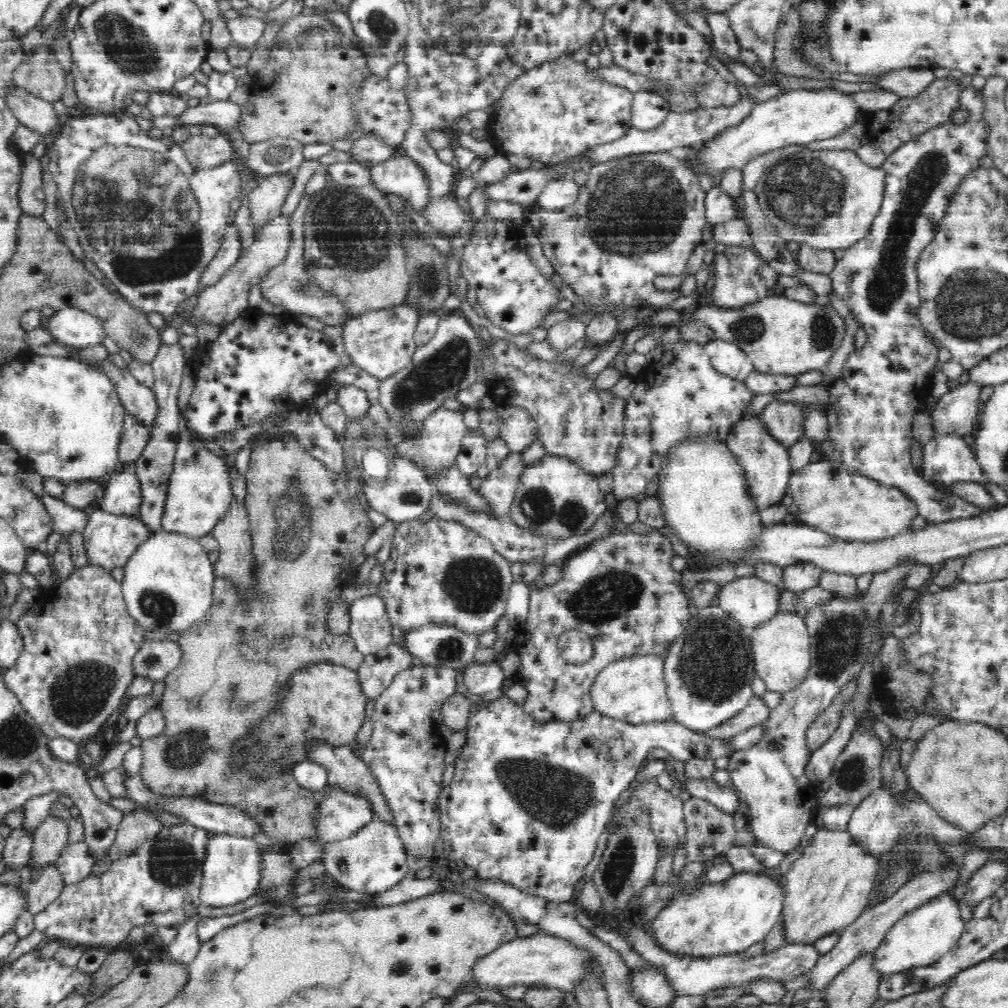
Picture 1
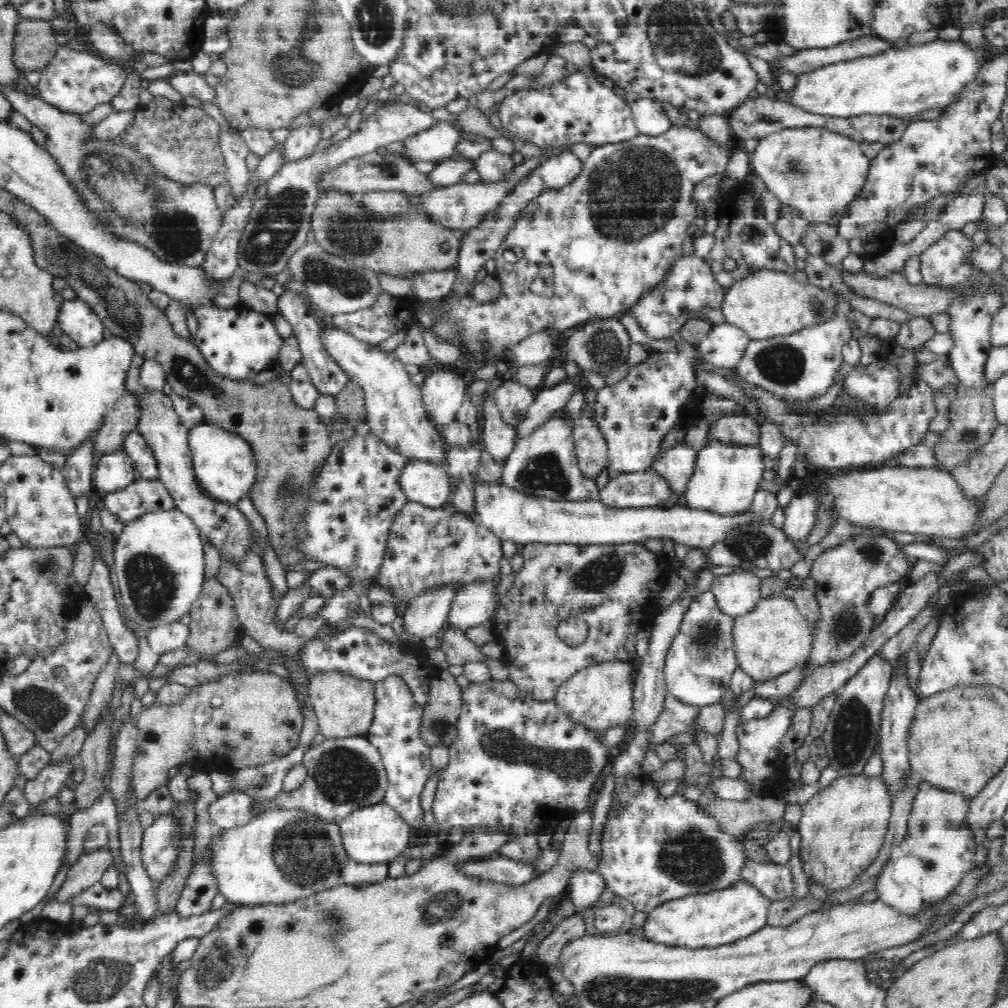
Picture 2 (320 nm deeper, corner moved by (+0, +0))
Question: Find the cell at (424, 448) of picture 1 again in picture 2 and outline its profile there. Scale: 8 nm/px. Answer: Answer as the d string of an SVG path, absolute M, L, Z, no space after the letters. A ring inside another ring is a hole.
M439 368L439 371L429 374L426 382L421 386L423 394L423 402L430 414L430 419L433 424L444 428L456 422L458 410L464 404L464 396L466 396L466 382L459 376L456 376L453 370Z

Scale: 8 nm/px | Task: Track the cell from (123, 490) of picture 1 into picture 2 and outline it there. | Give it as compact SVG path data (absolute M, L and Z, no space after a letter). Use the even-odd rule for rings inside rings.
M120 449L97 462L93 486L102 492L117 493L126 490L138 479L132 461Z

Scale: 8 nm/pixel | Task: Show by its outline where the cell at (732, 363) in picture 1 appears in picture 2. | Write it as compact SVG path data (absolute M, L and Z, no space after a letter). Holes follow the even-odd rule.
M720 323L713 325L710 333L696 346L703 363L712 367L735 369L751 340L736 326Z

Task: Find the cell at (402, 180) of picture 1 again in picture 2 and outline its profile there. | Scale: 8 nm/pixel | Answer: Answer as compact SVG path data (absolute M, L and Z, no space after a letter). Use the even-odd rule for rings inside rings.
M442 121L438 122L437 127L420 133L419 135L420 136L410 136L410 138L404 140L404 150L400 153L400 155L402 155L406 161L410 161L412 165L420 164L420 162L434 162L434 164L437 165L445 160L452 159L457 145L463 141L456 127Z

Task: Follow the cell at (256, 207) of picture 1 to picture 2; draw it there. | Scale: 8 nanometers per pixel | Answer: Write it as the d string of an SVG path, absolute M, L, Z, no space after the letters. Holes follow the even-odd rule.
M315 127L294 129L289 135L290 138L281 146L282 167L312 156L321 140L321 131Z

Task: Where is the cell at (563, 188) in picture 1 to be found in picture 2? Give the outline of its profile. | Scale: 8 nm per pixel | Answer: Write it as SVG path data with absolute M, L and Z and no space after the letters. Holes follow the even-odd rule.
M566 153L545 162L538 170L544 188L558 190L574 182L581 173L582 165L583 163L573 153Z

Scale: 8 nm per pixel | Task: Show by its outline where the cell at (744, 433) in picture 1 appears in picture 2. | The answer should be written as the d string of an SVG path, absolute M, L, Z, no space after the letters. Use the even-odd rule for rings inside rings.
M708 440L707 445L697 452L694 476L684 495L687 506L718 514L744 513L751 509L754 497L764 480L766 457L766 452L759 444Z

